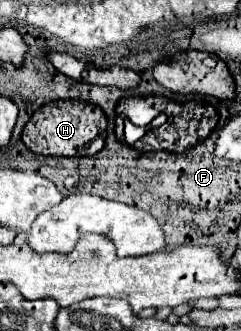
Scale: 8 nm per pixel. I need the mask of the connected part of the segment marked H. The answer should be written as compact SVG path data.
M80 101L46 103L38 111L34 111L32 119L26 123L22 141L32 153L40 155L54 155L54 157L96 155L106 145L106 115L102 113L102 109Z

